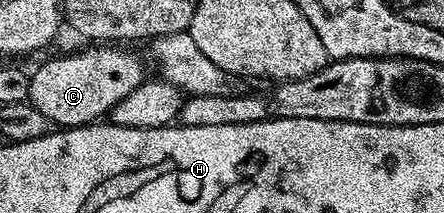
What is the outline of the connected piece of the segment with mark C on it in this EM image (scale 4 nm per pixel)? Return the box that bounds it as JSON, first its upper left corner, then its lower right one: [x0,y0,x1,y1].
[28,45,145,129]

